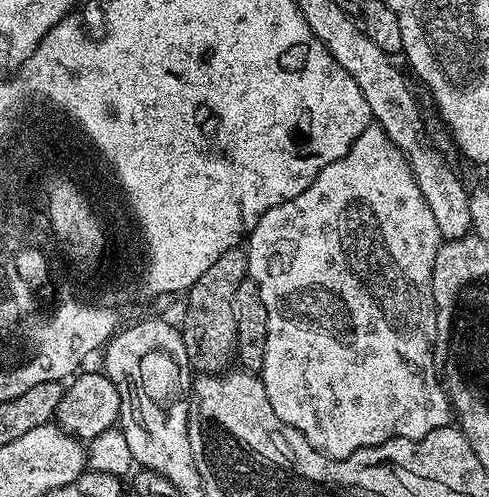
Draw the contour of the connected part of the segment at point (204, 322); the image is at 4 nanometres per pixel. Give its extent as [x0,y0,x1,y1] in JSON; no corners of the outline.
[181,247,248,374]

